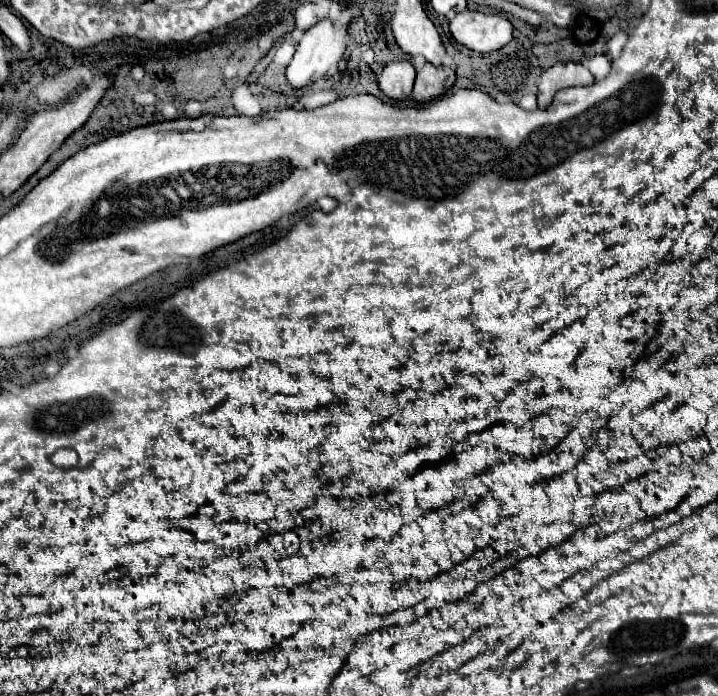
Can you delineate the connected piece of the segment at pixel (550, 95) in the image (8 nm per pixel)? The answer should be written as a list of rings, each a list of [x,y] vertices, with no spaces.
[[[556,63],[542,73],[542,79],[538,85],[538,107],[546,109],[560,89],[584,87],[590,83],[594,83],[594,77],[590,79],[590,71],[584,65]]]

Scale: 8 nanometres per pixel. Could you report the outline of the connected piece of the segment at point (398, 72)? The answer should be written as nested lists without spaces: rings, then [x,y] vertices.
[[[394,61],[384,67],[384,71],[378,75],[378,87],[380,91],[394,99],[394,101],[406,101],[412,93],[416,71],[410,61]]]

